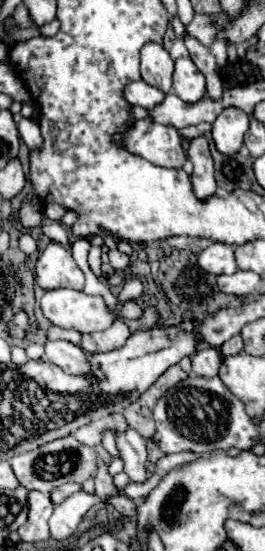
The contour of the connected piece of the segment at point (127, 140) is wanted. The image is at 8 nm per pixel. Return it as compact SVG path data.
M152 117L134 121L128 133L116 135L116 141L160 167L184 167L186 163L180 131L170 125L160 125Z

